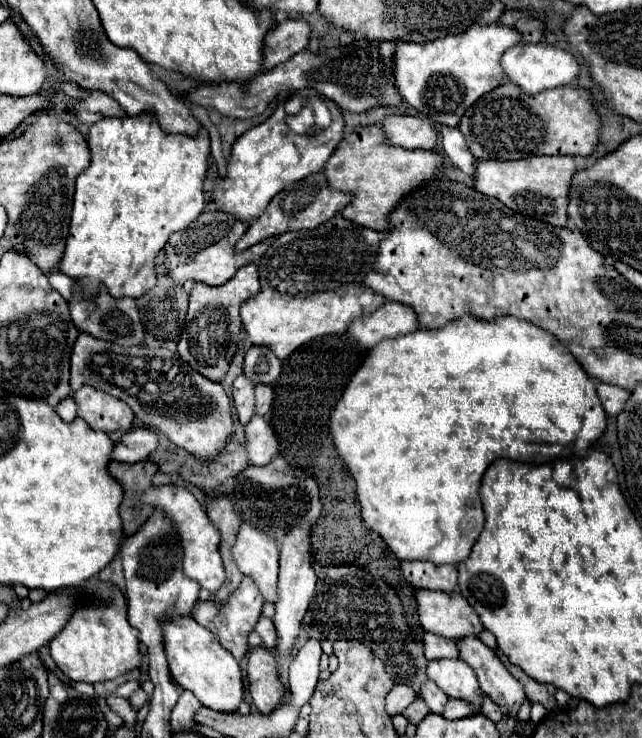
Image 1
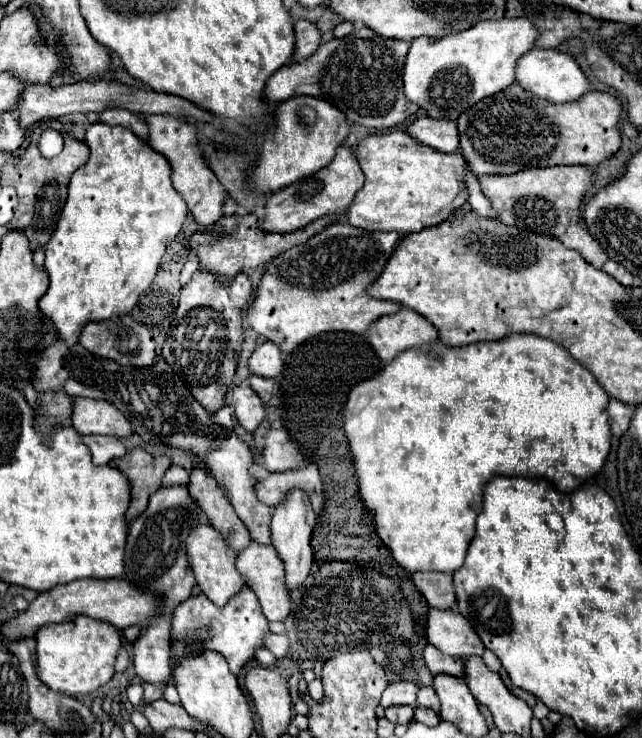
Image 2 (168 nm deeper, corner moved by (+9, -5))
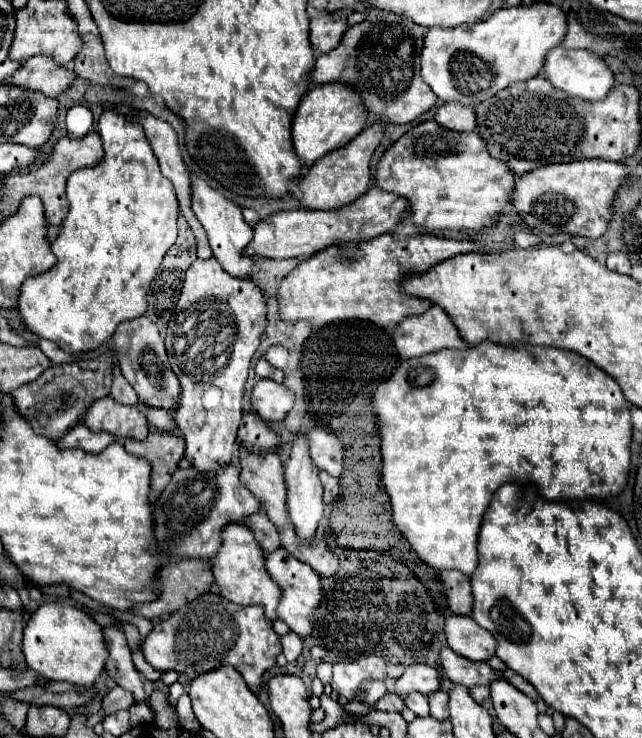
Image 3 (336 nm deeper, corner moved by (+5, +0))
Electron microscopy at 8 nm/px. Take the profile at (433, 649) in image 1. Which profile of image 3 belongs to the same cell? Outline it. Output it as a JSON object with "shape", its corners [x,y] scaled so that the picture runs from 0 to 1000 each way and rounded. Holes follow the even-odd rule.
{"shape":[[[688,878],[685,897],[688,897],[688,905],[692,905],[695,916],[707,927],[720,927],[726,932],[763,930],[769,921],[782,919],[782,911],[766,908],[757,897],[726,894],[726,892],[713,889],[710,883],[704,883],[701,878]]]}

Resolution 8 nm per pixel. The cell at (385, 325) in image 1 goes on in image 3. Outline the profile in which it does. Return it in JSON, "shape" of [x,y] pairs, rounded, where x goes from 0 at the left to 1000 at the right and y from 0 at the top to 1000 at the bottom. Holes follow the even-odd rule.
{"shape":[[[673,415],[654,428],[639,428],[626,434],[611,455],[617,474],[629,488],[651,485],[657,480],[673,480],[692,472],[729,472],[704,434],[685,415]]]}

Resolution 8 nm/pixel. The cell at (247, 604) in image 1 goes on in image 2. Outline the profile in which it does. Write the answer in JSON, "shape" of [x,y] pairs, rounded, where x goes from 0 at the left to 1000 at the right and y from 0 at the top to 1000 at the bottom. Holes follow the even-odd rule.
{"shape":[[[380,793],[352,820],[336,822],[318,806],[299,806],[283,820],[274,822],[268,839],[268,893],[274,896],[290,885],[290,879],[333,879],[346,885],[358,901],[358,909],[371,915],[386,893],[396,890],[396,882],[411,874],[417,858],[417,841],[405,828],[405,814],[396,801]]]}

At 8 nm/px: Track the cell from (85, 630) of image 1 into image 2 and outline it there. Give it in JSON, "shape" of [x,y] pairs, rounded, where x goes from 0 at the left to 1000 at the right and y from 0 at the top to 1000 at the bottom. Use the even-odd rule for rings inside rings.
{"shape":[[[118,836],[100,844],[72,847],[56,858],[59,917],[78,934],[103,942],[143,939],[178,915],[178,896],[190,877],[190,860],[178,847],[143,836]]]}

